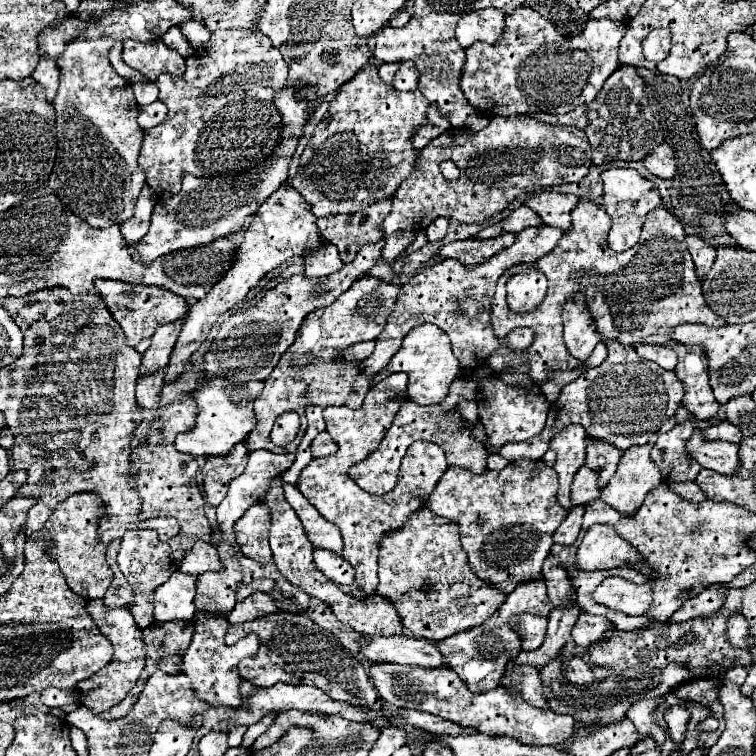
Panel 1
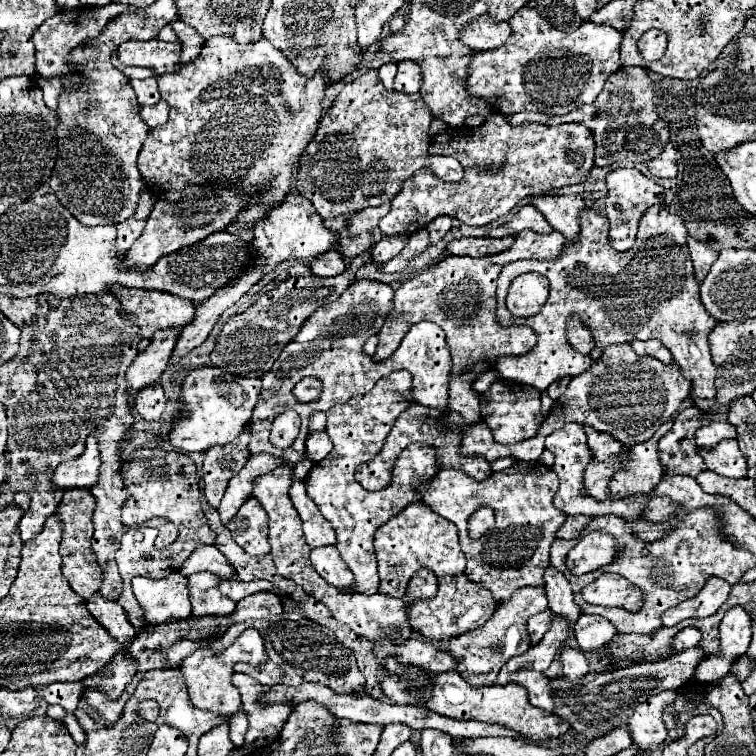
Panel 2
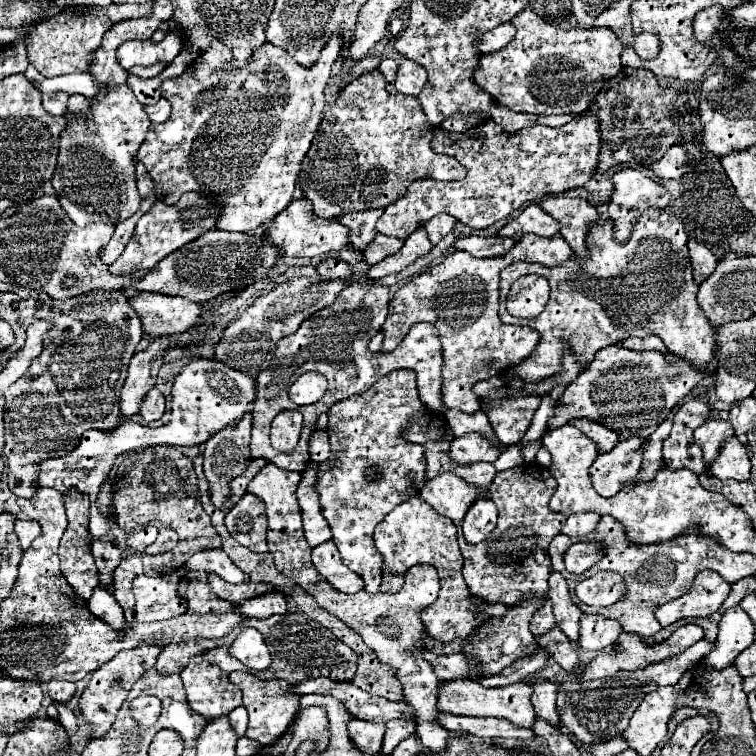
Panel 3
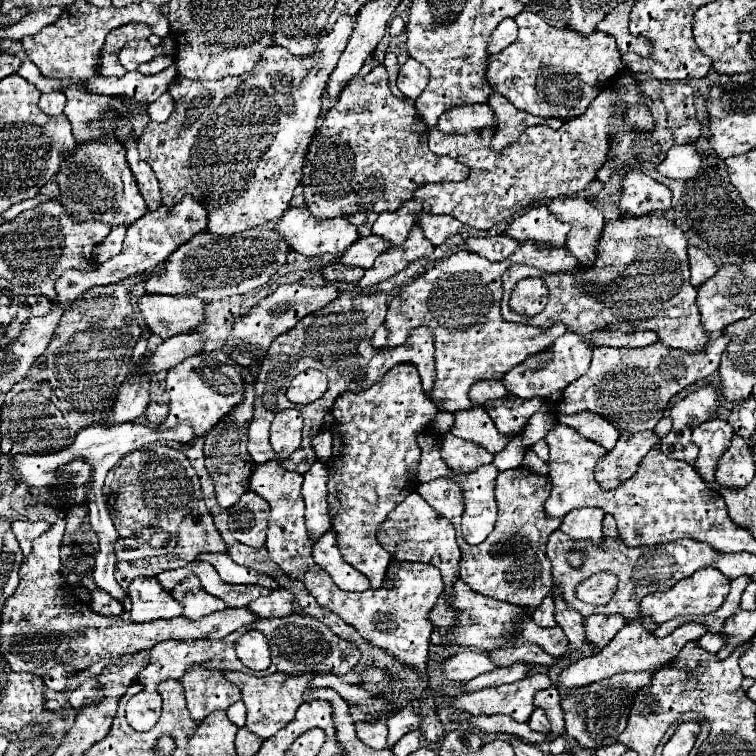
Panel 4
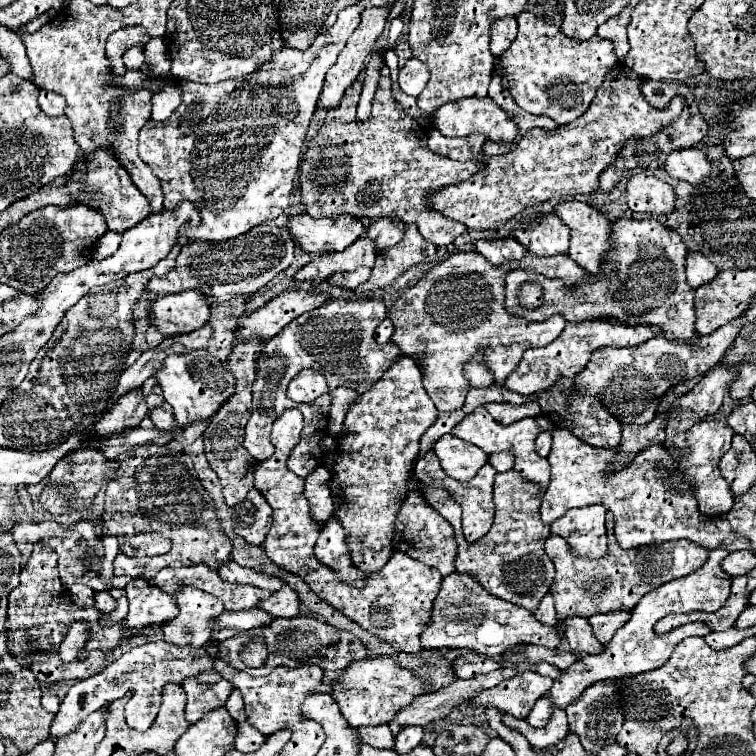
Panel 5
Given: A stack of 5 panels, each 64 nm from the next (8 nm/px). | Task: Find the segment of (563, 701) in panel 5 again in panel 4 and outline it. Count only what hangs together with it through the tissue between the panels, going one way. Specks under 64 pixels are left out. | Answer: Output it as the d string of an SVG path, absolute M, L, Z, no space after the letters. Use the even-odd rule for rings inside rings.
M702 568L694 576L678 582L678 586L660 592L660 594L650 594L642 600L642 614L652 618L654 622L668 622L676 616L700 616L700 614L710 614L718 610L724 602L724 598L730 592L730 580L716 568ZM634 620L630 624L626 624L616 636L614 640L602 648L598 654L594 656L586 656L586 658L578 658L576 662L572 662L570 666L564 668L562 676L560 676L560 684L558 684L558 692L560 696L564 696L568 690L578 688L578 686L586 686L592 682L598 682L602 678L610 678L618 672L642 672L642 670L654 670L662 664L666 664L668 660L672 660L676 656L676 652L672 652L670 648L670 636L668 638L656 638L650 632L646 632L642 628L642 622ZM534 710L534 714L532 714L532 718L530 718L530 728L532 730L536 730L536 732L544 732L544 734L550 734L550 722L548 722L548 718L546 718L546 714L542 712L542 710Z

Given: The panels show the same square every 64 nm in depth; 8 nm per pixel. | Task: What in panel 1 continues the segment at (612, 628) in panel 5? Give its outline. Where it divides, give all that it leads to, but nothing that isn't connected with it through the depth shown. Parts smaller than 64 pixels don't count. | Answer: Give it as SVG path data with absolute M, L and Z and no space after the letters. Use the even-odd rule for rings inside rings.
M582 612L582 614L578 616L578 622L574 624L572 638L574 638L574 642L576 642L578 646L588 648L590 644L598 642L610 626L612 626L612 624L610 624L610 620L608 620L608 618L592 616L592 614Z

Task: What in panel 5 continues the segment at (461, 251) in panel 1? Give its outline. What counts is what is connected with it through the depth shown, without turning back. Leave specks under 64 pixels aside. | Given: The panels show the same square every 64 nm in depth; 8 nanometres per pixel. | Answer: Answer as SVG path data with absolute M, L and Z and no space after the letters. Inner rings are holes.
M494 238L494 240L476 240L474 250L480 252L490 264L500 266L512 260L520 260L526 254L526 248L514 238Z

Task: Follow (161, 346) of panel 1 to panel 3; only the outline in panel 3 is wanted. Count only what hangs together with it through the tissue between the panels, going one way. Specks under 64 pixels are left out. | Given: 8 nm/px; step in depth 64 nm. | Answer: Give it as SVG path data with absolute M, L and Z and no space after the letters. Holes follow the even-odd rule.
M154 338L154 342L146 350L136 352L132 356L128 366L128 376L122 386L122 396L120 396L124 418L138 414L138 406L144 394L150 390L150 386L156 384L158 370L164 364L162 350L166 350L166 346L170 346L170 338Z

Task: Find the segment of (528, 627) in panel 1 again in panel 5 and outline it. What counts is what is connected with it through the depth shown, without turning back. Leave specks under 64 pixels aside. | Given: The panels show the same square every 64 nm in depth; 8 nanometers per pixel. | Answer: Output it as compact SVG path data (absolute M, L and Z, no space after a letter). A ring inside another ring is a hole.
M546 594L538 606L538 610L534 612L536 620L546 624L546 626L556 626L558 624L558 618L556 618L556 610L554 610L554 598L552 594Z

